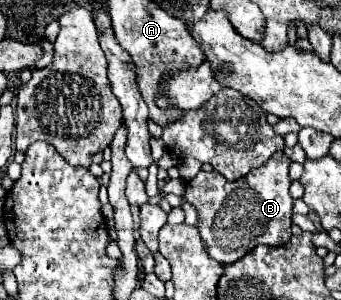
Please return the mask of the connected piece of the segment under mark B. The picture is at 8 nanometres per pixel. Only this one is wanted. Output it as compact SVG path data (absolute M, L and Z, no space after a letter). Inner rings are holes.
M278 152L264 166L252 170L240 180L228 182L220 172L200 172L186 186L186 202L198 210L200 236L208 248L208 254L222 262L232 264L246 256L254 246L268 244L280 246L290 240L292 224L292 196L288 192L290 158Z

